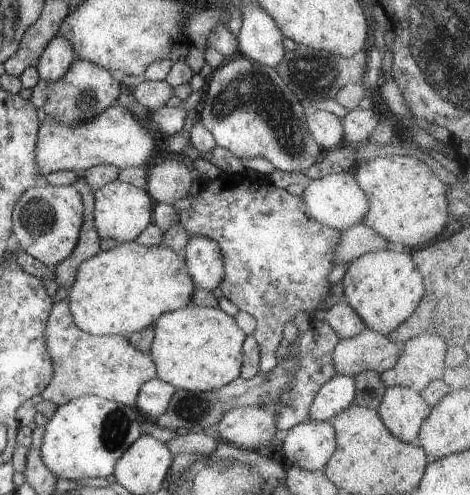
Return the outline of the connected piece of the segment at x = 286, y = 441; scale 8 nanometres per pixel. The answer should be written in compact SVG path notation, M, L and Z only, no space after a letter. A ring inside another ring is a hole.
M304 421L281 435L286 462L307 471L320 471L336 450L330 422Z

